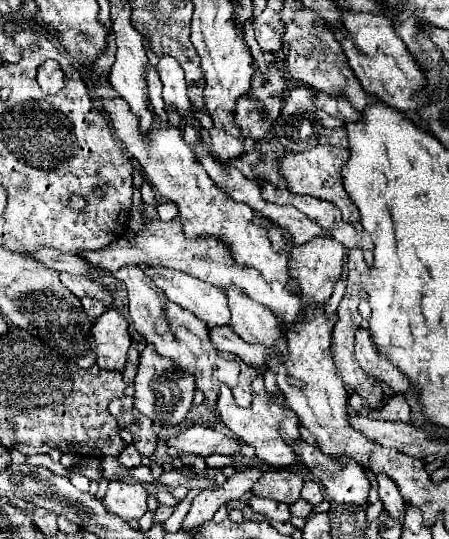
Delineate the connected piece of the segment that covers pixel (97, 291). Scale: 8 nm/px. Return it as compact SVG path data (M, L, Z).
M60 274L60 280L62 284L78 298L82 296L90 296L90 298L96 298L100 300L106 308L114 306L114 292L94 280L88 280L88 278L80 278L80 276L70 276L70 274Z

